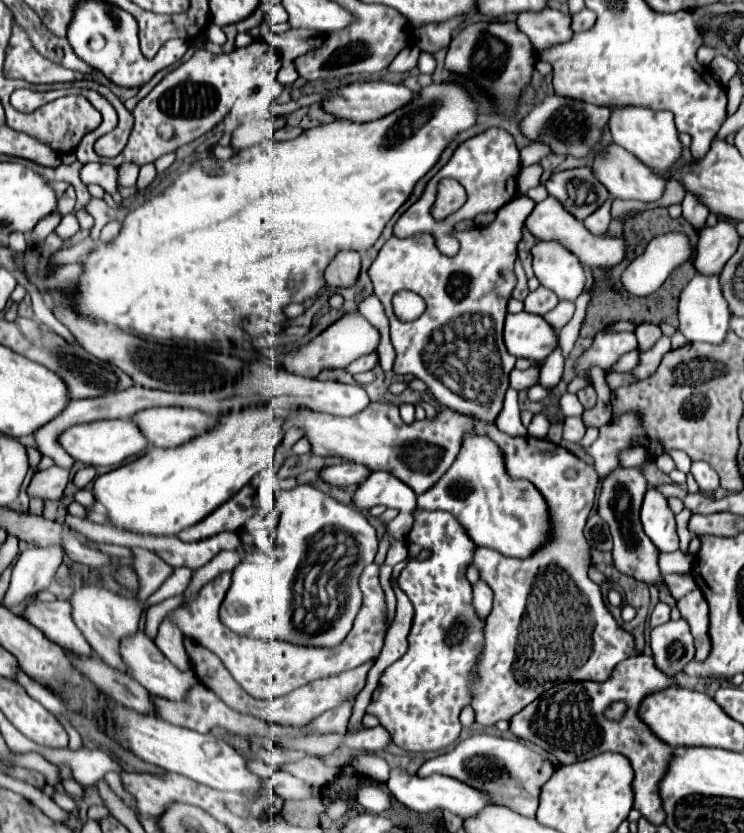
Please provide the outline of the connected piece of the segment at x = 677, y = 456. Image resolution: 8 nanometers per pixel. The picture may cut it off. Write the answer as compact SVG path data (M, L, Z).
M668 449L666 451L674 461L676 461L676 469L680 469L680 471L684 471L684 473L688 473L690 471L690 457L684 453L684 451L680 451L680 449Z

